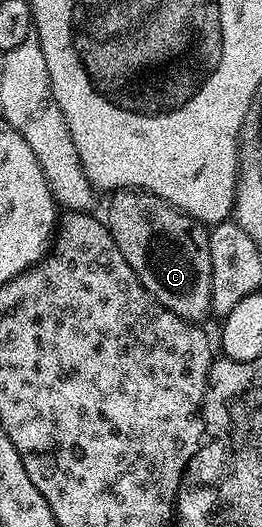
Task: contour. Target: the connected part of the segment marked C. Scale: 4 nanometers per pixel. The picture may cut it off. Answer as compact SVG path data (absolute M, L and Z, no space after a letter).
M130 188L110 195L105 221L111 229L121 256L129 260L129 268L137 272L137 280L157 299L186 322L202 323L203 317L211 314L211 285L213 284L213 264L209 260L209 230L204 223L195 221L183 210L169 205L164 198Z

